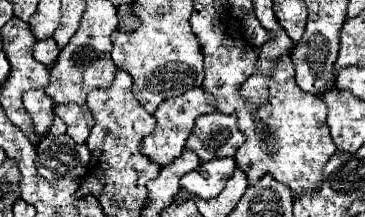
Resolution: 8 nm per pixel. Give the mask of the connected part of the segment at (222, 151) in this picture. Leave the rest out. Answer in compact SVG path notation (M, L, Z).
M212 112L196 120L196 126L186 142L186 148L196 152L202 162L234 156L244 144L244 134L240 134L236 116Z

